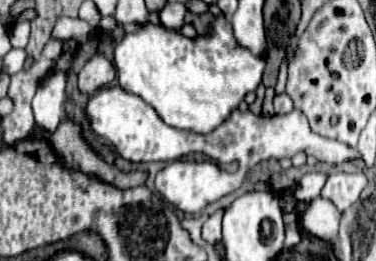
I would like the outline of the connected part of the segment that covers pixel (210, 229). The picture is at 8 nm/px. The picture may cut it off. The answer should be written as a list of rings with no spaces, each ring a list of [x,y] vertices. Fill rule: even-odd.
[[[212,214],[204,226],[202,226],[202,238],[210,244],[216,244],[220,240],[220,220],[222,220],[222,214]]]

